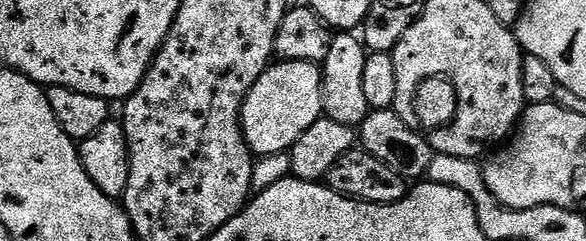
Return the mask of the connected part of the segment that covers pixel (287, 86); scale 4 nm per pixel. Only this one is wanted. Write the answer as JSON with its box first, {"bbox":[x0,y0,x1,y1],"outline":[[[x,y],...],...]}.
{"bbox":[241,62,323,156],"outline":[[[282,62],[270,65],[241,106],[241,131],[257,156],[283,154],[293,149],[305,132],[323,117],[322,67],[315,62]]]}

